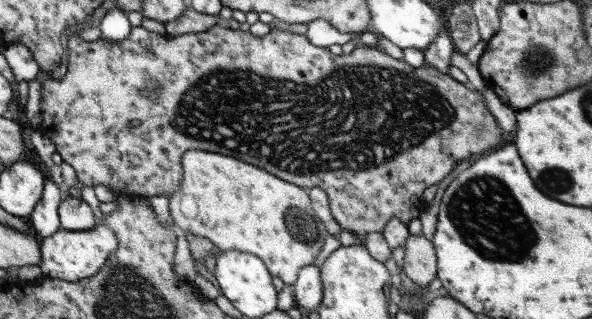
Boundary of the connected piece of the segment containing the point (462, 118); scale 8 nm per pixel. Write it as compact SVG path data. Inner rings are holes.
M215 24L207 32L183 34L183 36L173 36L173 38L149 32L145 28L133 28L131 34L117 44L109 44L99 38L95 42L83 42L81 36L71 36L67 40L67 58L65 60L67 60L65 78L61 78L61 80L53 78L53 80L47 80L41 84L41 88L43 88L41 90L41 112L39 112L41 126L37 130L55 144L57 154L61 156L63 162L67 162L75 170L77 182L81 186L95 188L97 184L101 184L101 186L115 190L117 194L137 194L137 196L145 196L145 198L173 196L181 188L181 180L183 180L183 168L181 168L183 158L181 156L189 150L215 152L215 154L223 154L223 156L227 154L235 160L257 166L257 136L259 136L259 168L265 172L271 172L273 176L279 176L281 180L285 180L289 184L305 188L305 190L307 188L321 188L327 194L329 208L331 208L331 214L337 220L337 224L363 240L367 232L381 232L381 228L393 216L399 218L405 226L409 224L409 220L419 218L429 206L421 198L425 188L429 188L431 184L439 184L447 174L451 174L451 170L457 164L461 164L463 160L469 160L469 156L481 154L481 152L491 150L495 146L503 146L503 142L501 142L503 130L499 128L497 120L487 110L483 92L477 92L473 88L469 90L465 84L455 82L453 78L449 78L447 74L441 74L439 70L435 70L429 64L423 64L423 68L411 68L403 60L395 60L395 58L383 54L381 50L365 48L359 44L349 56L335 56L329 52L329 48L311 46L309 40L305 38L305 34L293 34L293 32L283 32L283 30L275 30L275 28L271 28L271 32L267 32L261 38L257 38L249 32L241 32L239 28L231 30L227 24ZM149 80L157 80L163 84L163 96L157 102L149 100L145 94L145 84ZM209 102L211 102L211 136L209 136Z

